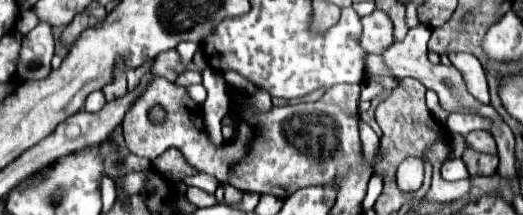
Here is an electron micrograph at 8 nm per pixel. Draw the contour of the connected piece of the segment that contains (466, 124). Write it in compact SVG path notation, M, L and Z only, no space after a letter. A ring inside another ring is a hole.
M453 112L447 118L447 128L455 134L467 134L471 130L487 130L489 132L489 120L483 116L465 116L461 112Z

